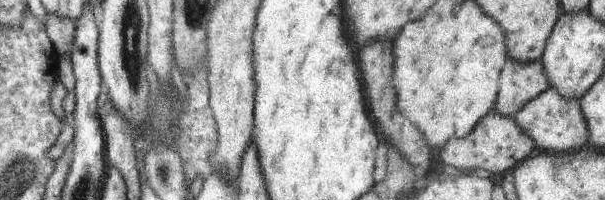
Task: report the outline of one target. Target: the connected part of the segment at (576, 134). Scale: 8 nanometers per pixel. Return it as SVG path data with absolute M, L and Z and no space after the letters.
M550 87L539 97L527 103L523 109L513 115L520 128L537 144L539 151L556 154L580 149L589 137L588 120L585 119L579 98L562 96L555 88Z

